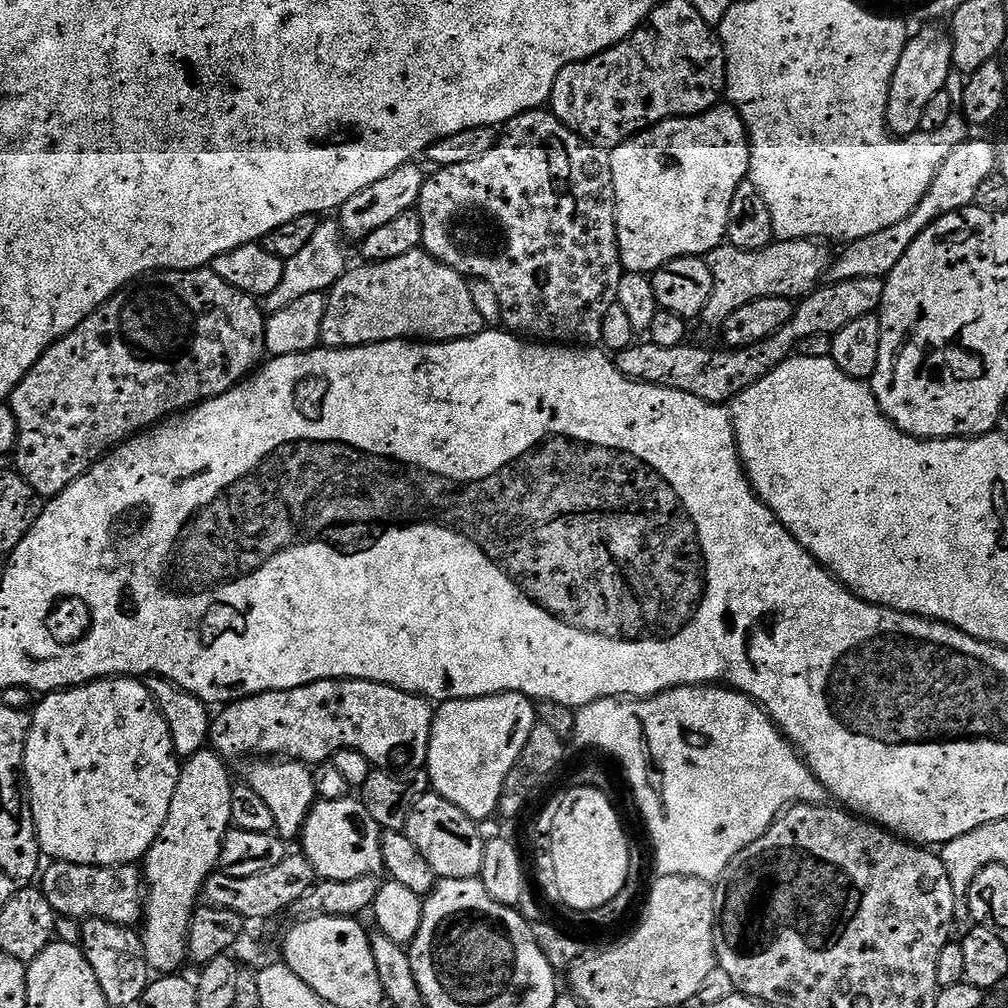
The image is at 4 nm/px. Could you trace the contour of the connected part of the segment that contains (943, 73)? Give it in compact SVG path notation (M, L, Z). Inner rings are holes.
M924 26L920 33L913 35L902 50L902 58L898 58L898 66L892 75L888 91L886 118L888 131L893 136L912 136L920 131L922 113L926 105L934 98L934 94L945 91L949 87L948 75L953 75L952 37L940 26Z

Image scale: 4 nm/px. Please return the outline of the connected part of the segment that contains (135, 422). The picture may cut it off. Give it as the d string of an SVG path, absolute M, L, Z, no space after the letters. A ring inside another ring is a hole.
M211 267L195 268L189 272L153 272L132 281L127 288L109 298L97 312L87 316L73 332L48 347L42 358L38 358L36 365L26 374L26 378L22 378L22 382L18 382L18 386L13 390L10 407L20 430L14 453L15 471L24 477L24 481L40 497L55 498L58 494L62 494L62 490L66 490L66 486L70 486L70 482L82 478L82 474L89 472L96 461L111 452L117 444L123 444L131 436L151 428L154 424L159 424L161 420L175 417L197 404L204 403L205 400L212 400L235 388L266 356L264 346L266 316L262 308L260 313L260 308L256 304L259 303L253 297L245 296L237 288L218 278L218 274L213 272Z

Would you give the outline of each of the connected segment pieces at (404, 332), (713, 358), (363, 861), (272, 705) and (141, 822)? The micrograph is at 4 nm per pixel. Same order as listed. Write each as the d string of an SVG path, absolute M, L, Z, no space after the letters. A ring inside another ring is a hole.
M417 250L410 254L402 254L402 258L390 258L390 262L371 262L361 263L361 268L349 267L341 276L337 284L333 284L327 293L326 314L322 318L322 334L320 335L321 345L325 348L357 348L363 344L381 344L387 340L406 340L409 342L443 342L446 340L465 340L471 336L477 336L479 332L485 331L486 325L482 314L474 307L474 298L470 298L468 289L469 281L461 276L459 272L454 271L450 266L434 259L429 252Z
M854 278L825 283L808 293L799 301L796 313L774 334L760 342L754 342L749 348L711 352L708 348L695 348L692 342L678 346L658 346L651 342L634 342L629 348L615 353L614 363L626 378L640 384L657 384L659 388L682 390L694 394L711 404L727 405L742 390L770 374L782 361L797 351L803 340L812 340L815 336L831 338L842 326L871 312L879 313L884 280L881 278Z
M359 798L317 799L304 823L303 840L302 855L314 866L320 880L353 880L384 872L382 830Z
M319 680L306 686L298 686L294 690L278 690L277 692L263 692L257 696L245 696L243 700L234 700L231 704L223 705L220 712L210 720L210 744L215 751L224 757L225 761L240 760L243 756L256 756L252 758L287 758L299 760L309 766L323 764L331 760L338 750L353 748L362 754L366 754L368 761L380 770L420 770L428 763L428 747L430 746L430 734L432 733L432 717L434 708L425 697L416 696L412 692L403 692L394 686L386 686L369 680Z
M109 678L93 680L91 684L82 684L79 688L66 688L59 692L50 692L44 700L35 705L31 713L32 725L26 738L22 780L26 785L26 800L32 809L32 821L36 827L36 841L40 843L40 851L53 861L61 860L67 864L85 864L86 866L114 866L115 864L136 864L143 861L144 855L158 838L162 826L166 822L166 814L170 814L170 802L174 802L174 790L178 786L181 761L176 755L170 730L164 721L164 715L156 705L156 700L148 693L147 683L136 678Z

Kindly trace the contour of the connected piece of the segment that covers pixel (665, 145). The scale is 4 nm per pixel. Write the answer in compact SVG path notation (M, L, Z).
M717 106L709 112L702 112L698 116L685 116L675 120L663 120L661 124L653 124L645 128L638 135L624 140L617 148L611 149L608 157L610 170L612 171L612 189L616 195L616 237L620 243L620 263L624 272L642 272L651 274L656 272L671 260L677 260L683 256L707 257L721 244L725 243L728 235L728 215L730 214L730 198L734 198L734 190L743 180L748 179L748 167L750 166L750 146L748 145L748 127L742 122L742 118L731 106Z

